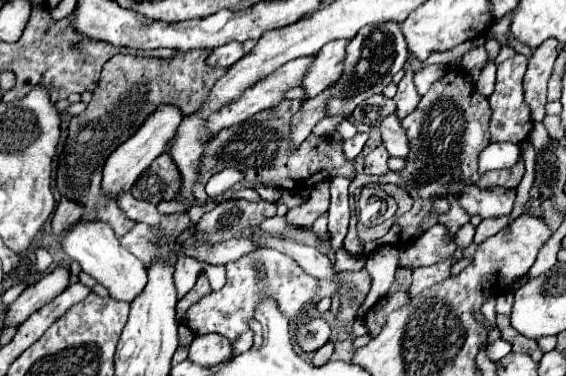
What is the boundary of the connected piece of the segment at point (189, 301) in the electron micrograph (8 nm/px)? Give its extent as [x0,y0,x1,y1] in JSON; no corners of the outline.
[177,277,211,321]

